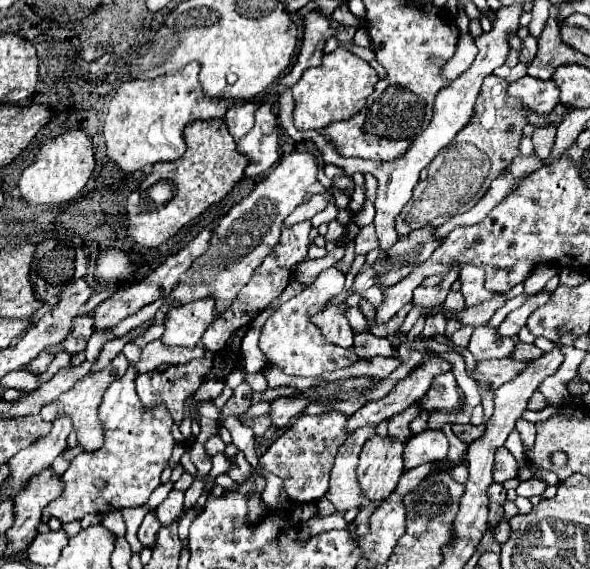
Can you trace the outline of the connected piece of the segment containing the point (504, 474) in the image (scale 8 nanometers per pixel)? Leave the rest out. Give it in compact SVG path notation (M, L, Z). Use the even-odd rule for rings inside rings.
M497 450L495 466L493 466L493 480L505 482L509 478L515 478L517 470L519 470L519 464L515 462L513 454L509 450Z

